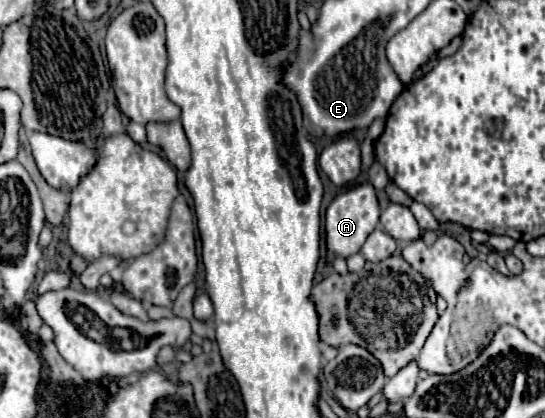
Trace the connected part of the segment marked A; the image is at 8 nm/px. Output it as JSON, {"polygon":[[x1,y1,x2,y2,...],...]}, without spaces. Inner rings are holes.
{"polygon":[[360,183,360,185,352,187,352,189,340,193,338,197,334,197,334,201,326,209,328,253,340,249,342,257,350,257,356,251,360,251,362,243,368,239,368,235,378,225,378,217,380,217,380,207,378,207,378,199,376,199,374,187,370,183]]}

